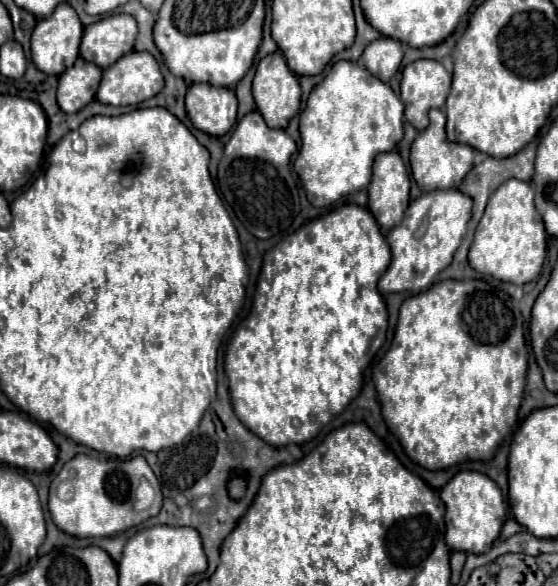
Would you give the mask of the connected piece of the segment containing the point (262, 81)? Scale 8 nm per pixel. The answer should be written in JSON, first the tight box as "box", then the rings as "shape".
{"box":[253,51,301,129],"shape":[[[275,51],[259,61],[257,73],[253,79],[253,97],[257,103],[257,111],[263,115],[265,123],[269,127],[285,129],[289,125],[289,119],[299,113],[299,109],[301,109],[301,85],[299,85],[297,75],[287,67],[287,61],[283,59],[281,51]]]}

